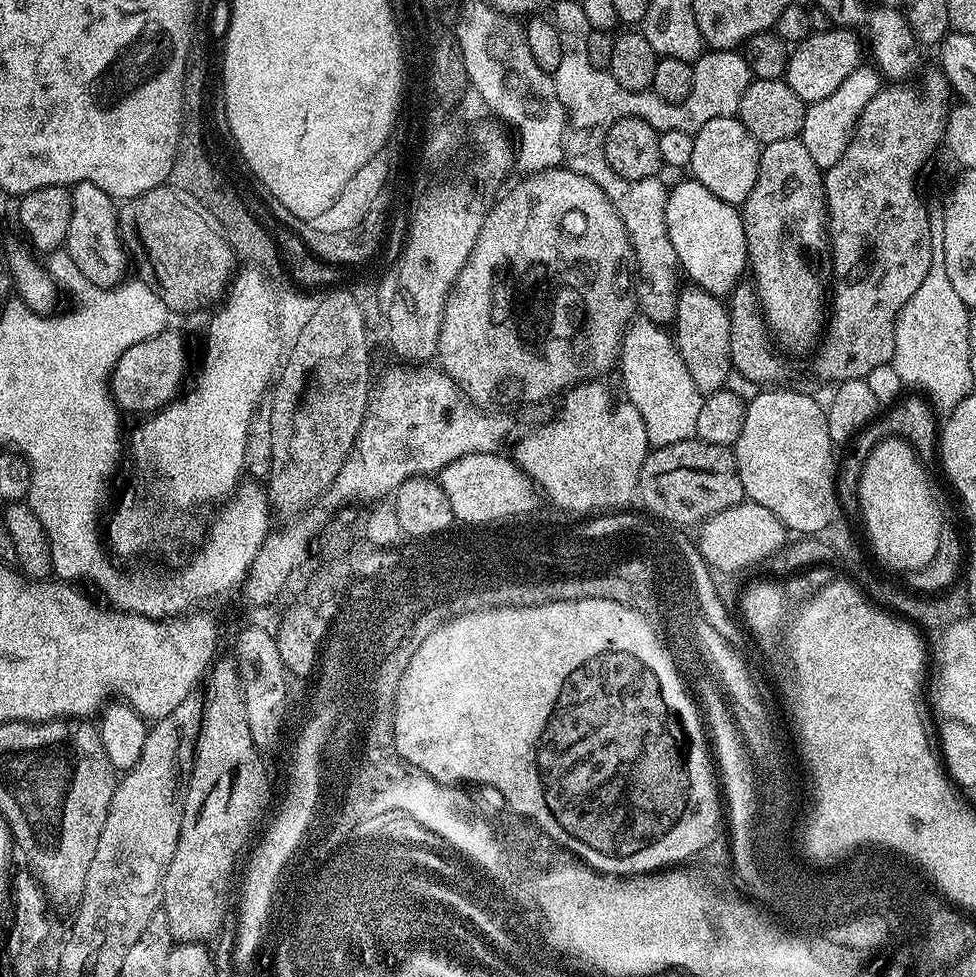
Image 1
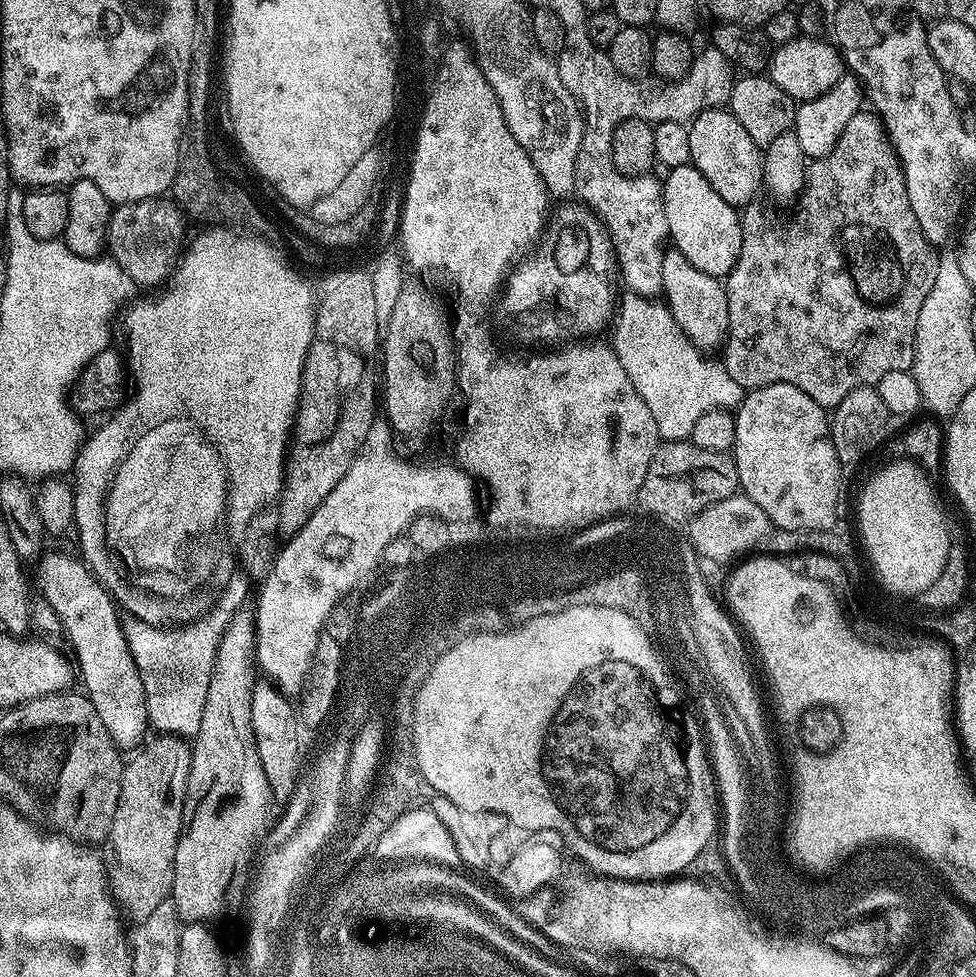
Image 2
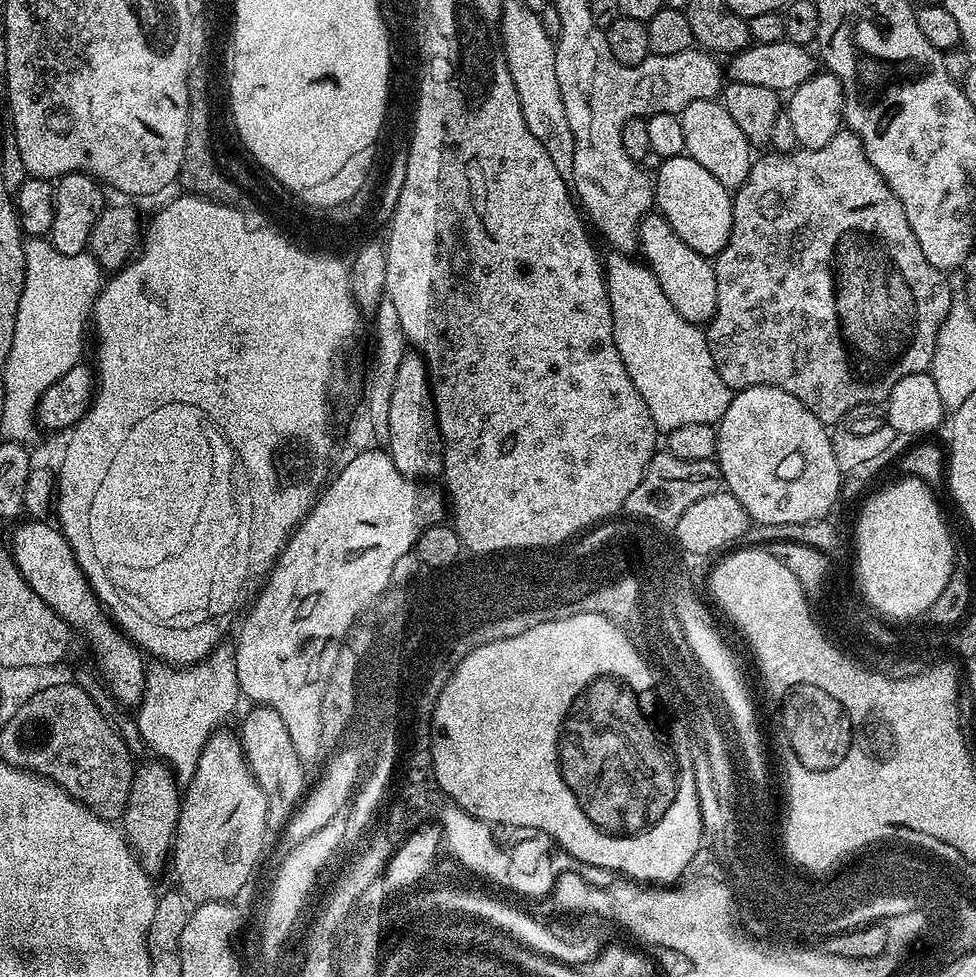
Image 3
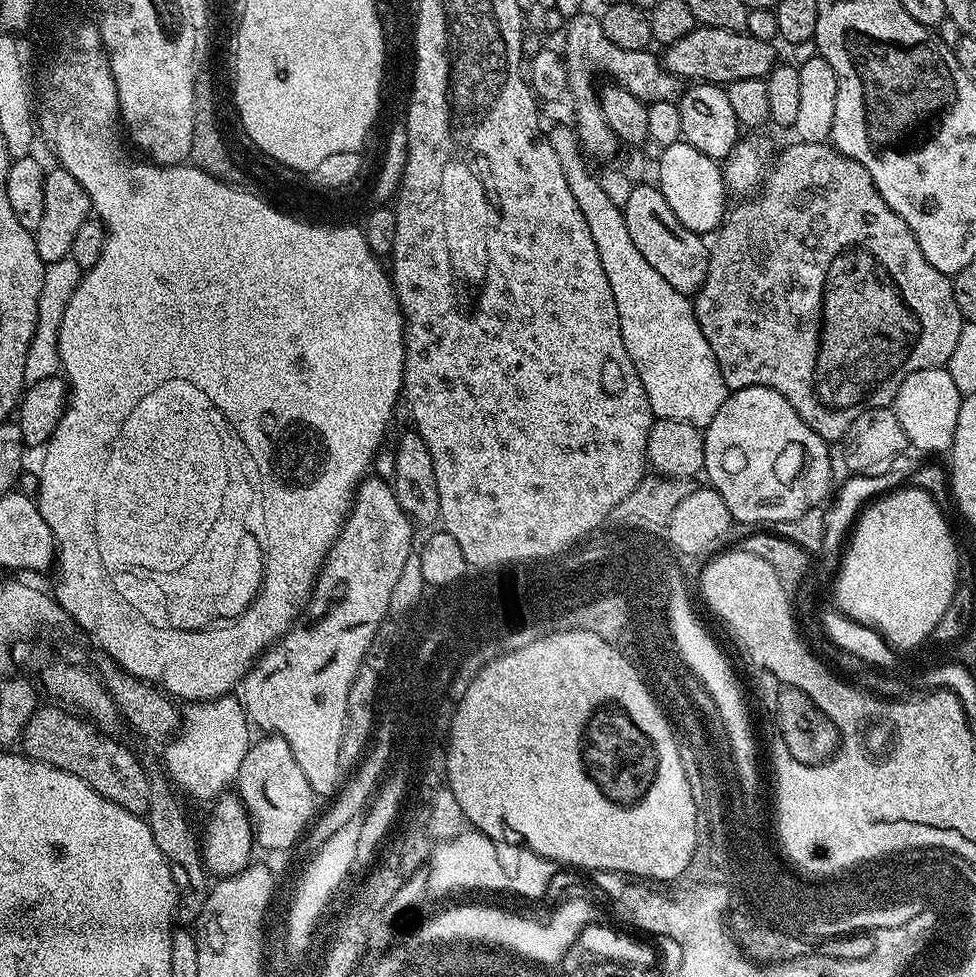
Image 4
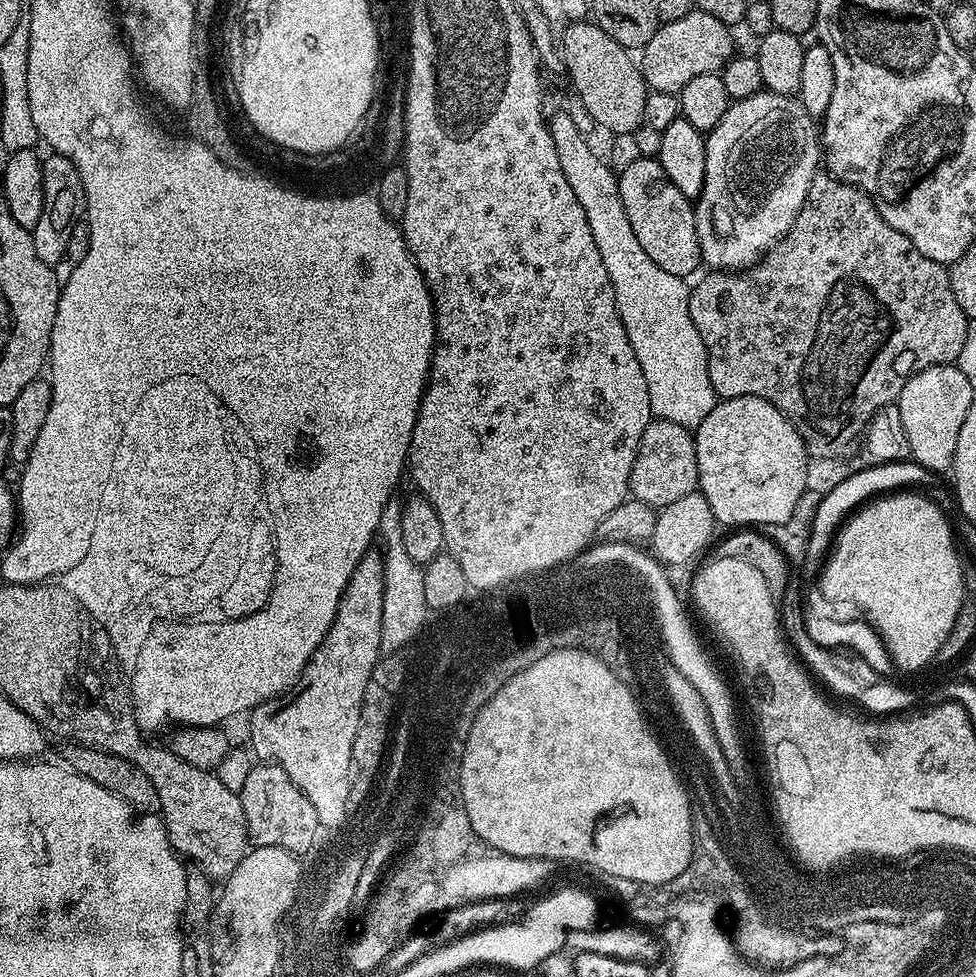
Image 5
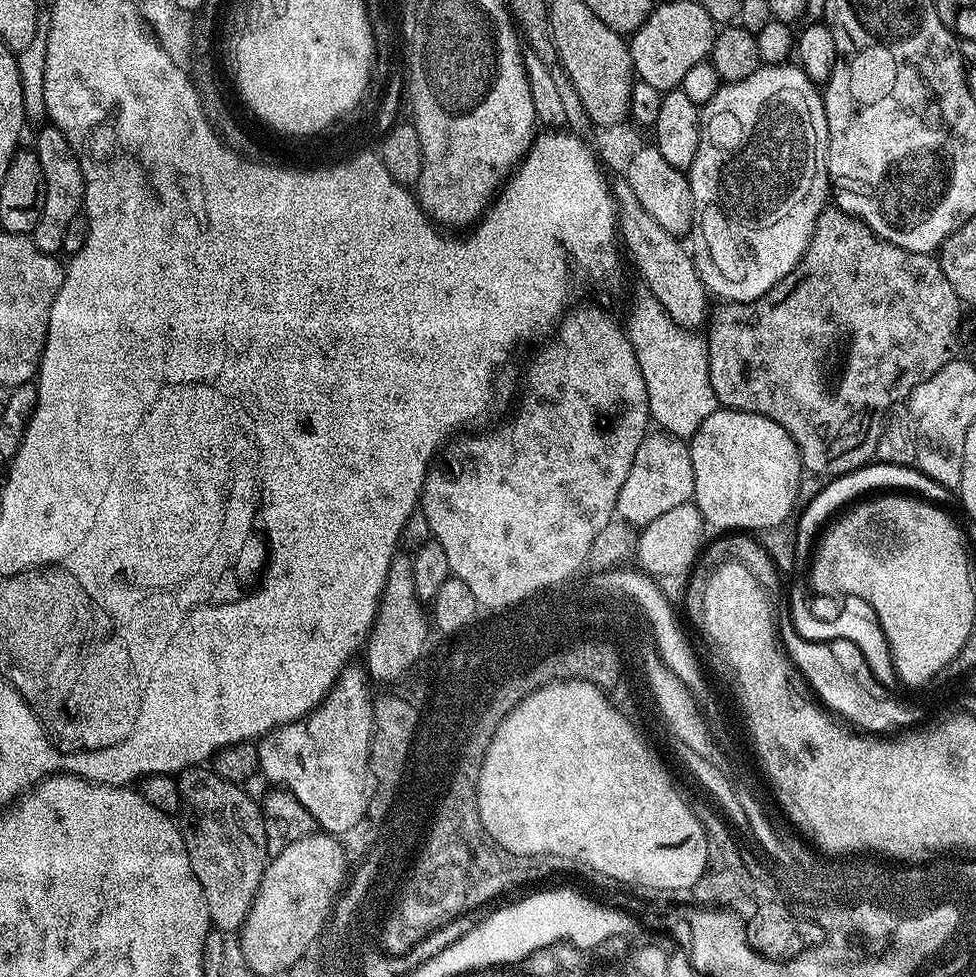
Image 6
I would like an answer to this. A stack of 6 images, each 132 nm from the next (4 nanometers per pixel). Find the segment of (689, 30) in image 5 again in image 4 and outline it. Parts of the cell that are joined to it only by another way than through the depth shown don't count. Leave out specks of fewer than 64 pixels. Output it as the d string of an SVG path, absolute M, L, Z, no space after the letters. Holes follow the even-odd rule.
M698 26L686 38L678 38L663 49L662 63L685 81L727 86L742 78L765 79L778 63L776 46L771 40L759 40L744 32Z

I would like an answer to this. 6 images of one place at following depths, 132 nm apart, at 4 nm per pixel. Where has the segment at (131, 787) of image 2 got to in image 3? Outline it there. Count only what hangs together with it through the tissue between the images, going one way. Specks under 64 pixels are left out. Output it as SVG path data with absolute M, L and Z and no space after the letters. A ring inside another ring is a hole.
M152 762L156 764L144 764L135 769L132 777L132 789L128 805L122 817L122 831L125 840L132 848L133 854L138 858L138 862L147 870L149 874L160 872L170 860L173 843L176 839L176 823L180 817L180 801L182 799L181 785L176 783L176 777L171 768L163 762Z

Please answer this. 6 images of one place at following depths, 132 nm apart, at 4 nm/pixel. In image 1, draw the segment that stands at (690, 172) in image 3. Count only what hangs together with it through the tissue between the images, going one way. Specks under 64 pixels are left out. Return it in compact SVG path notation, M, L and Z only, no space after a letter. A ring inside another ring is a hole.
M687 178L681 184L672 184L666 202L666 226L670 234L670 242L674 242L674 254L678 254L678 262L683 275L688 276L693 285L721 298L732 295L737 284L741 283L743 274L748 268L748 247L746 246L746 230L741 209L734 204L722 202L722 198L714 198L706 186L702 186L694 178Z

